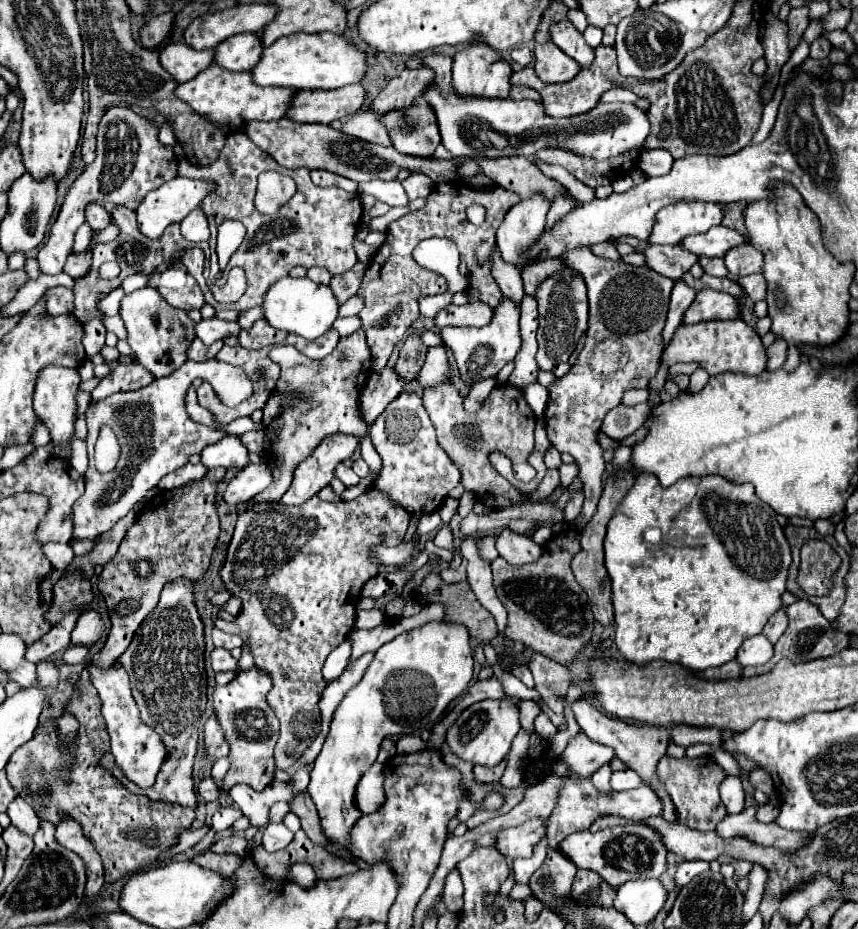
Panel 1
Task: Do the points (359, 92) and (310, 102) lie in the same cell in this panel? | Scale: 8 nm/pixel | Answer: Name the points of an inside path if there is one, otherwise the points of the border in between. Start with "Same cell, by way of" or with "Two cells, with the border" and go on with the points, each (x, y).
Same cell, by way of (335, 96)

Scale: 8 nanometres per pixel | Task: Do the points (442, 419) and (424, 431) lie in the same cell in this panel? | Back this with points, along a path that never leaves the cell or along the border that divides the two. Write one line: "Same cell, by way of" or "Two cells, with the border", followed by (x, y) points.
Two cells, with the border (422, 397), (428, 416), (435, 426), (439, 445), (447, 453), (452, 464), (455, 464), (456, 468), (460, 471), (460, 482)

